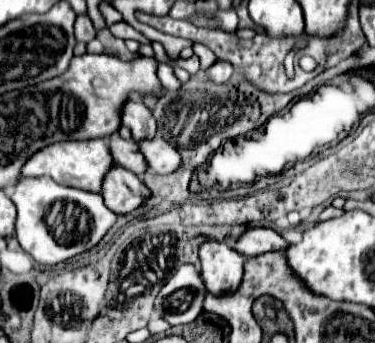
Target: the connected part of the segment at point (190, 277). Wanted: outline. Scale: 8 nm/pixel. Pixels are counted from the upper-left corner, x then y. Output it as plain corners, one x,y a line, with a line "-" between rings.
182,265
168,283
160,289
154,309
158,317
164,317
172,325
192,323
200,317
202,301
206,299
206,285
194,265

